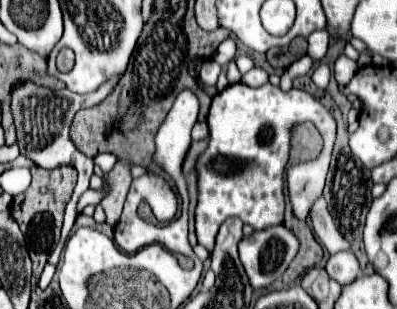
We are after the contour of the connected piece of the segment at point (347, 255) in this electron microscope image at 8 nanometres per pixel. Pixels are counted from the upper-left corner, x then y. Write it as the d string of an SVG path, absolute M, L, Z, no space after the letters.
M341 251L331 255L325 269L329 271L329 277L333 277L339 285L349 285L361 275L361 265L351 251Z

